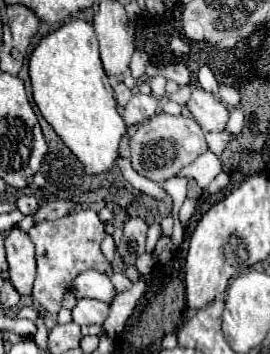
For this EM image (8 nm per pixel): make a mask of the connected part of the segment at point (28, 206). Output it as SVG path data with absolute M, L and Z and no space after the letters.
M22 195L22 197L16 201L16 205L18 205L18 209L20 209L24 215L32 215L32 213L36 213L40 201L38 201L38 197L34 197L34 195Z

